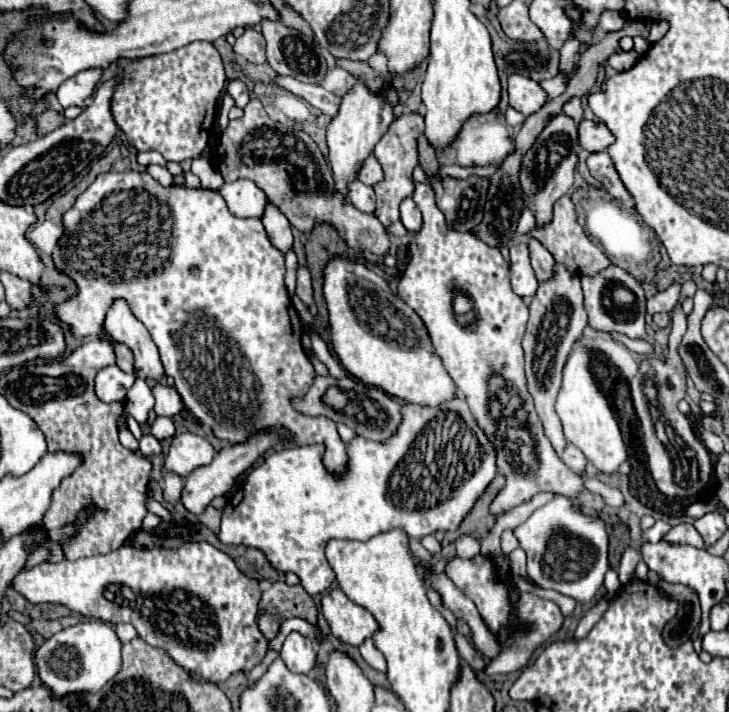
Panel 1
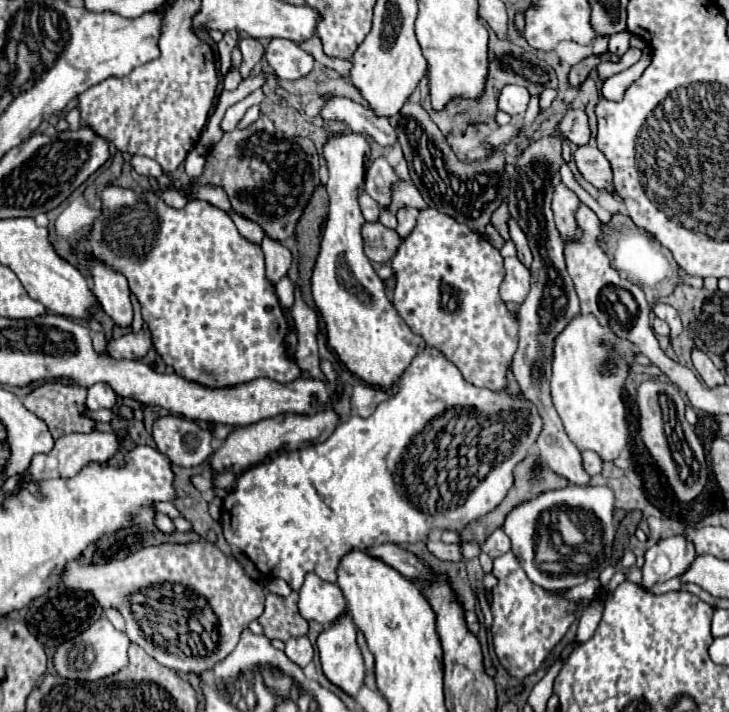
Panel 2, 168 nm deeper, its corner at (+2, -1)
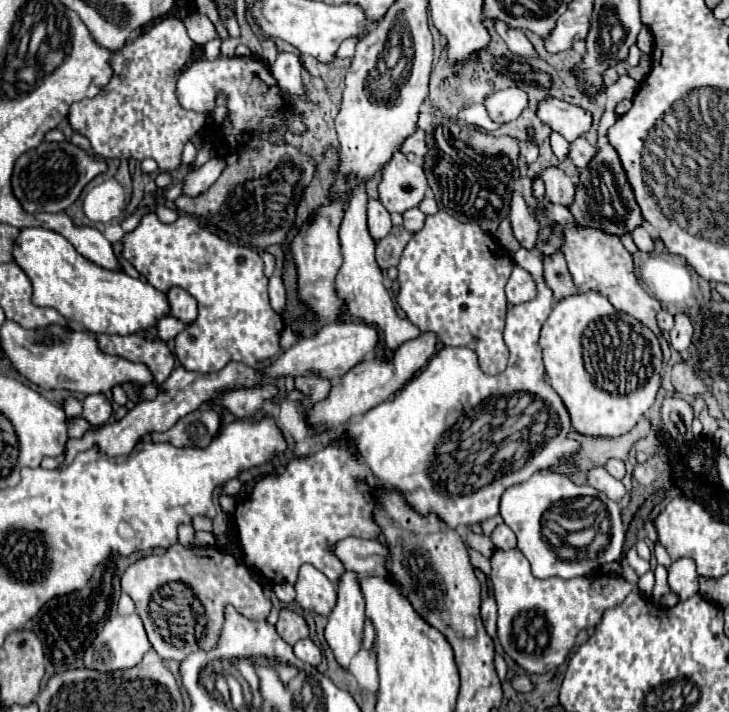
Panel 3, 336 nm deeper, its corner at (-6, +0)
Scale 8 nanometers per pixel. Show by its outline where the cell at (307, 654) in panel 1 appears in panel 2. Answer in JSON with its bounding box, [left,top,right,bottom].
[285,636,313,668]

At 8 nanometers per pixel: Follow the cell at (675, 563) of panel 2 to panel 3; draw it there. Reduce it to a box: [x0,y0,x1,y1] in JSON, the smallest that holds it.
[667,557,699,601]

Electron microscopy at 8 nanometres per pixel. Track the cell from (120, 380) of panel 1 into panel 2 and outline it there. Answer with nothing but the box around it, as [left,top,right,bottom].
[85,384,117,410]

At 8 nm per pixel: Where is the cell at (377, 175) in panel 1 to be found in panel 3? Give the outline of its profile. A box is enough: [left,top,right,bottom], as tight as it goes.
[379,153,427,213]

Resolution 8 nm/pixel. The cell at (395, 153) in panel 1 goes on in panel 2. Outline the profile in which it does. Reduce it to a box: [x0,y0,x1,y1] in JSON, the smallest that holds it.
[389,180,427,212]

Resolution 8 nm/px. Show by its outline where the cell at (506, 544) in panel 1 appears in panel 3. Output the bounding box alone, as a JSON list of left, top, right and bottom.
[491,523,515,549]

